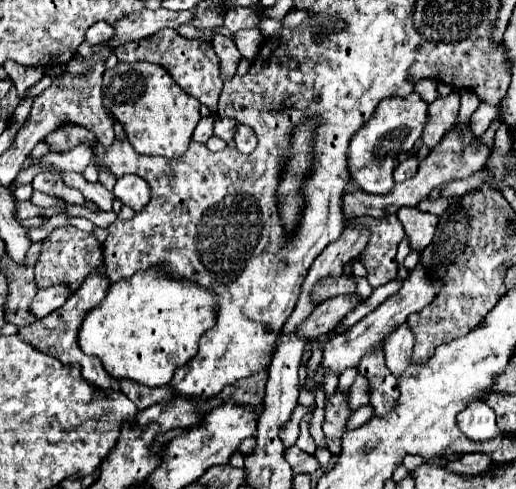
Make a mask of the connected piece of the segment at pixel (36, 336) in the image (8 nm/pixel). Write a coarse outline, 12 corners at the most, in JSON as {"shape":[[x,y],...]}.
{"shape":[[105,263],[63,307],[21,327],[25,341],[65,365],[80,364],[87,381],[119,389],[97,357],[77,343],[79,329],[105,299]]}

